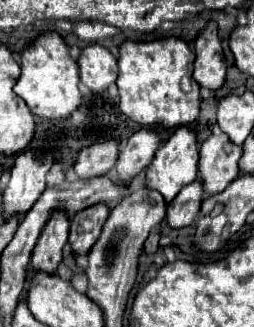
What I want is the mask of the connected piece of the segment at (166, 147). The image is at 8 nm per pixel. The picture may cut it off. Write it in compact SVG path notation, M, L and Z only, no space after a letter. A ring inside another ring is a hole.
M181 126L171 138L157 150L155 160L145 170L145 184L159 190L165 202L171 202L177 192L193 182L199 174L199 148L197 134L193 128Z

